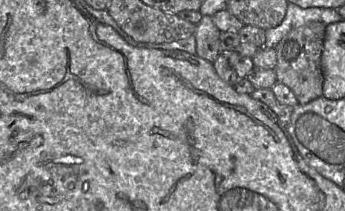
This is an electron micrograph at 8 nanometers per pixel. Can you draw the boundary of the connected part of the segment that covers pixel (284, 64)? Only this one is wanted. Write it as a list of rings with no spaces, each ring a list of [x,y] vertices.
[[[318,21],[308,22],[294,28],[274,47],[277,63],[274,68],[277,82],[287,86],[295,95],[299,104],[307,104],[323,95],[323,53],[325,24]]]

